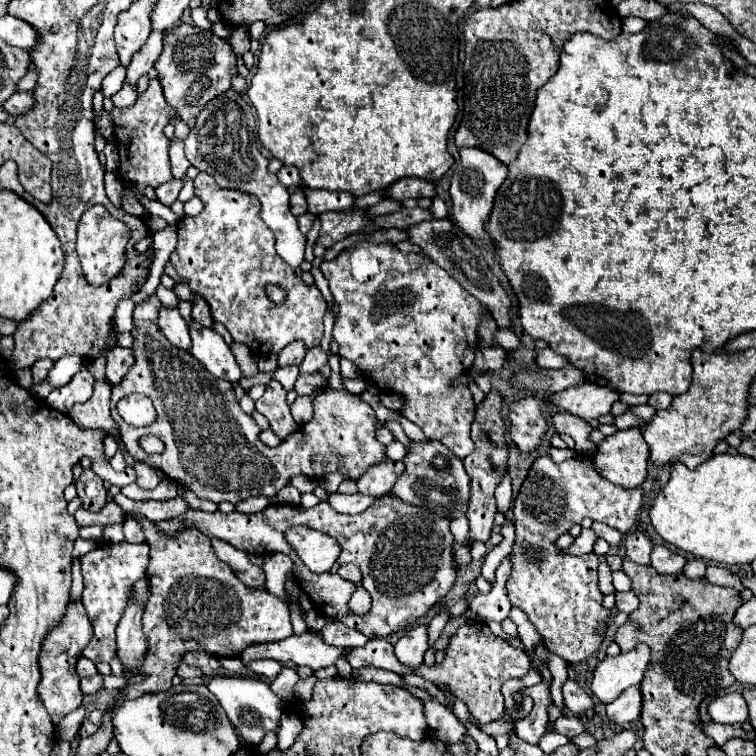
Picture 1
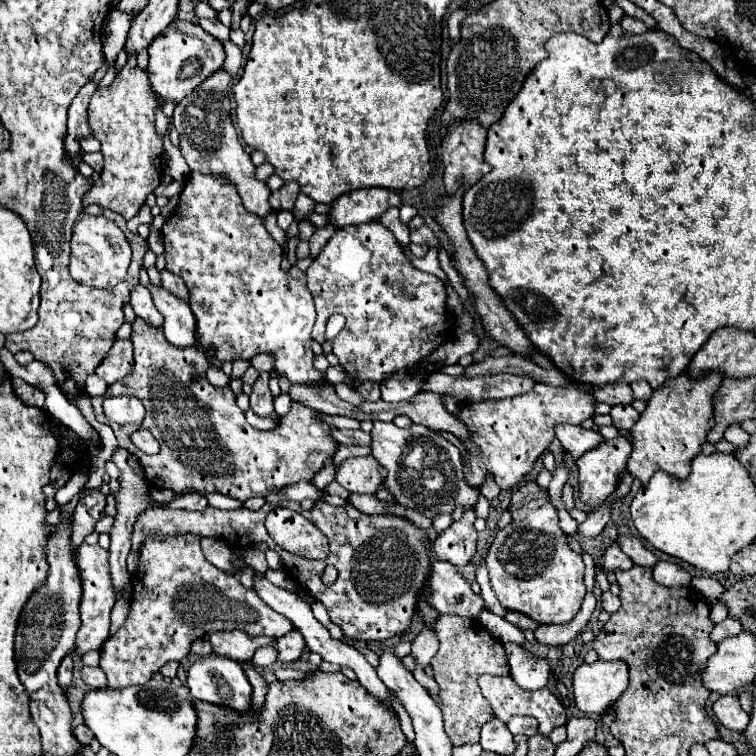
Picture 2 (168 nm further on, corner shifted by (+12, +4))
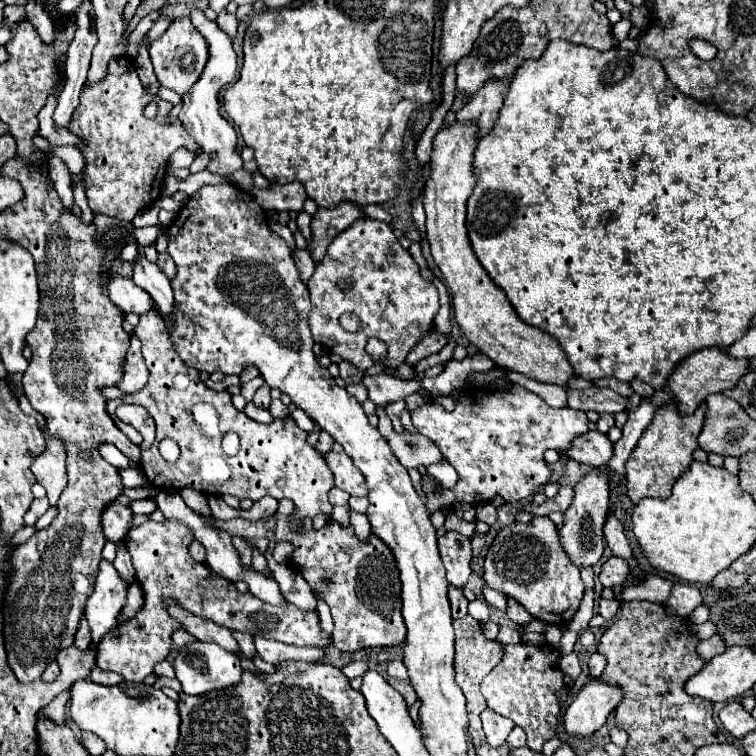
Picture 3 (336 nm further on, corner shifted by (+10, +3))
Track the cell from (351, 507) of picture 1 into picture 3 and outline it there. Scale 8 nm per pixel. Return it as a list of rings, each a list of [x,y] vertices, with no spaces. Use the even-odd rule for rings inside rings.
[[[378,408],[378,418],[380,418],[378,432],[386,438],[386,442],[390,444],[394,456],[400,460],[402,466],[414,468],[414,466],[428,466],[428,464],[446,462],[444,454],[436,446],[436,442],[432,442],[430,438],[426,438],[422,434],[412,434],[408,430],[394,432],[392,422],[386,416],[384,408]]]

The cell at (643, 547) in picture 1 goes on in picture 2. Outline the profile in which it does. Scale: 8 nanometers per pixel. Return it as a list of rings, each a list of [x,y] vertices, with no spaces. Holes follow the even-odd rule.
[[[614,543],[608,547],[608,551],[604,553],[604,559],[602,559],[602,571],[604,573],[610,573],[610,571],[628,571],[634,563],[630,561],[630,557],[624,557],[622,549]]]

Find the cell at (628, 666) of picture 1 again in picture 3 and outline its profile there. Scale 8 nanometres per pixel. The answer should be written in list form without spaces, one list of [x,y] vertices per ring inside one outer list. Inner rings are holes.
[[[588,678],[574,702],[564,714],[564,728],[576,736],[590,736],[606,724],[608,714],[622,702],[622,688],[604,682],[602,678]]]

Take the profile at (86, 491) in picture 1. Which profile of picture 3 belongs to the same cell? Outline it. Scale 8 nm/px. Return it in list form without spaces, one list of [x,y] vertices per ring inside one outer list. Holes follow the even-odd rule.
[[[114,500],[114,504],[110,502],[108,506],[104,506],[104,510],[102,510],[102,530],[104,530],[108,540],[112,540],[112,542],[124,540],[124,536],[130,530],[130,524],[132,524],[132,512],[130,512],[128,506],[122,506],[116,500]]]

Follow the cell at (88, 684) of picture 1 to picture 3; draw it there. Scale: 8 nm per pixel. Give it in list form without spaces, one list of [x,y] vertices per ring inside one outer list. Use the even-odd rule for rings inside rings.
[[[94,666],[94,668],[92,668],[92,672],[90,672],[90,680],[92,680],[92,682],[96,682],[96,684],[114,686],[114,684],[120,684],[120,682],[122,682],[122,676],[120,676],[120,674],[114,674],[114,672],[98,670],[98,666]]]

